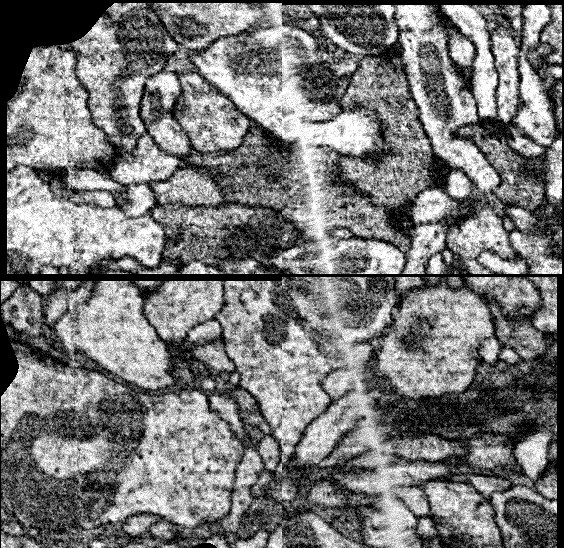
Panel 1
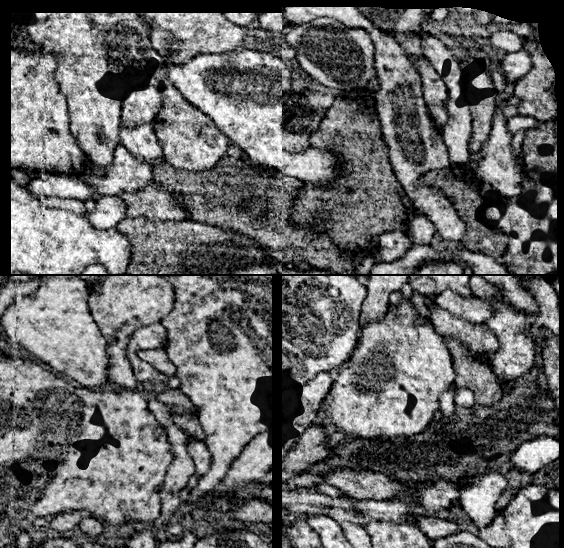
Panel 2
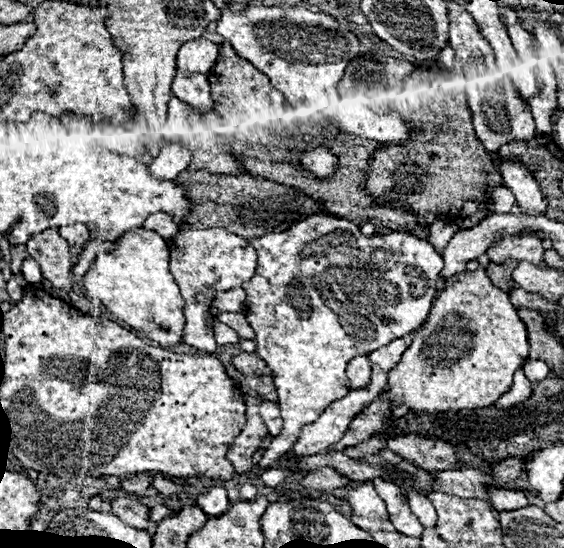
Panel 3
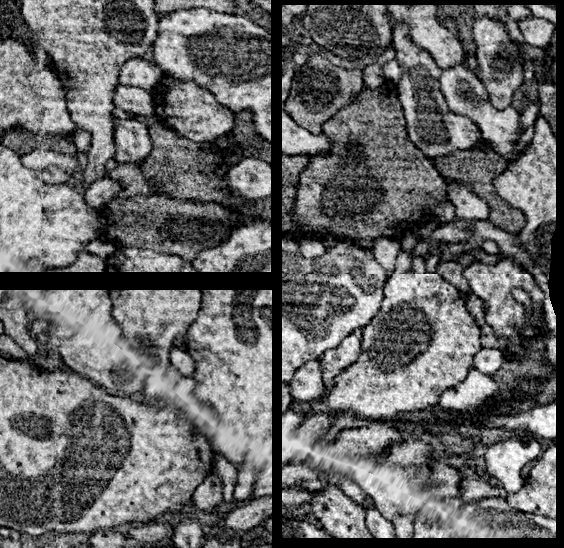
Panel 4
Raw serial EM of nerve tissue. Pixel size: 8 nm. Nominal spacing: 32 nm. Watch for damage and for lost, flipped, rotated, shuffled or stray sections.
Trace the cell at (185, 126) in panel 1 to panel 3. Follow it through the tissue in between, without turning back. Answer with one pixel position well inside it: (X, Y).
(242, 97)

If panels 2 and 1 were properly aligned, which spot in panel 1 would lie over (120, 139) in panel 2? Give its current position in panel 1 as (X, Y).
(144, 127)

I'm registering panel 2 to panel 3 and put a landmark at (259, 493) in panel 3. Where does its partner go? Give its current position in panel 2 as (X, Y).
(186, 529)

